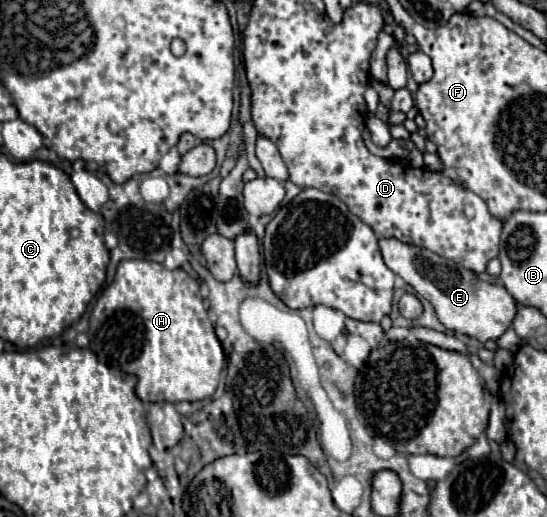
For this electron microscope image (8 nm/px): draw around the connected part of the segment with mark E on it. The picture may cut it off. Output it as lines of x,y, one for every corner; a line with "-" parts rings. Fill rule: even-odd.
394,237
380,239
378,247
382,251
384,263
434,305
436,315
446,325
446,329
486,343
488,339
498,339
512,325
516,303
502,285
486,283
470,269
464,269
460,263
448,261
428,249
396,241

